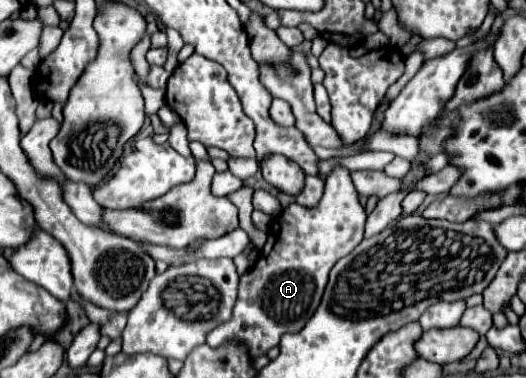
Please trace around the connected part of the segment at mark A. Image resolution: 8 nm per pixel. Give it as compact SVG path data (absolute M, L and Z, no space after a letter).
M334 168L326 178L326 188L320 204L306 210L300 204L290 204L270 226L268 242L260 258L244 276L240 276L238 302L232 318L208 334L206 344L220 348L224 342L242 342L252 358L266 354L278 346L282 334L298 332L320 304L332 266L350 254L364 234L366 212L358 202L358 192L346 168Z

